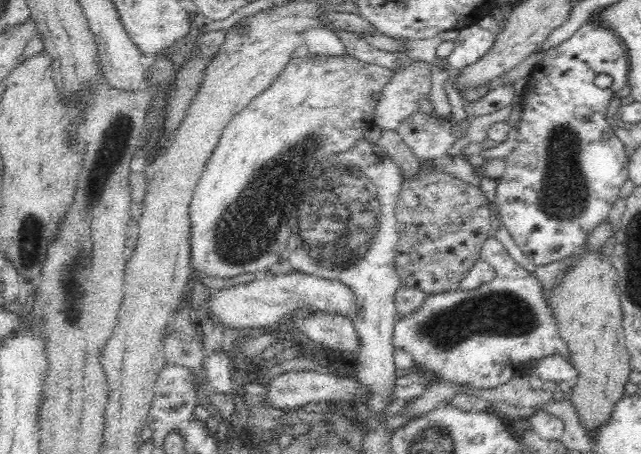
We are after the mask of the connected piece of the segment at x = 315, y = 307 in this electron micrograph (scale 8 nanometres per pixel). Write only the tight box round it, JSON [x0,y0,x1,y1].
[210,271,356,329]

